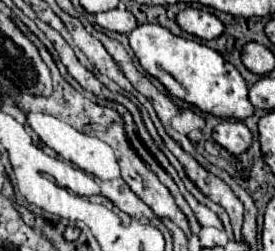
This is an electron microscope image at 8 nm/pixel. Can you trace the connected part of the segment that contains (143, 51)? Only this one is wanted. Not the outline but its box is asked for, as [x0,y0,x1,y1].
[129,23,253,119]

